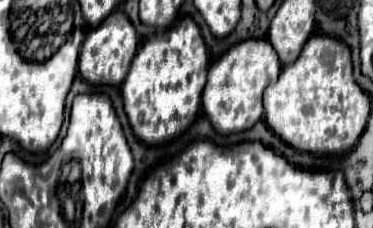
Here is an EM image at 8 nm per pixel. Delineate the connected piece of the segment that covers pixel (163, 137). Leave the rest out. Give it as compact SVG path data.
M190 17L180 19L176 29L168 29L168 33L146 41L142 49L138 49L122 85L124 111L134 135L148 145L180 137L200 111L200 93L206 83L206 71L208 51L198 25Z

